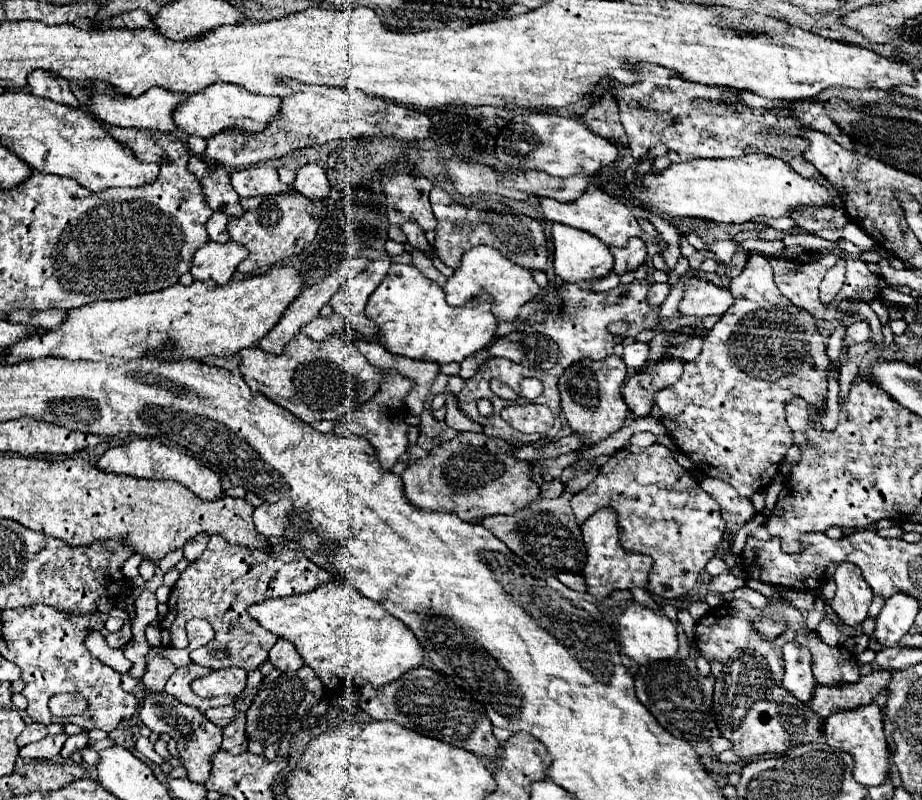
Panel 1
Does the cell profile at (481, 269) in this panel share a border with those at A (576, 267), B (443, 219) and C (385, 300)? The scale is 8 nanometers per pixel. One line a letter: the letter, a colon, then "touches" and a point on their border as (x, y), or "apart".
A: apart
B: touches (499, 253)
C: touches (472, 299)

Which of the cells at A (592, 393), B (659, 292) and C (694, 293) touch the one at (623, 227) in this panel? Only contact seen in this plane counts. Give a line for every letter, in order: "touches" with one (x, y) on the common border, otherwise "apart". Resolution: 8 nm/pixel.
A: apart
B: apart
C: apart

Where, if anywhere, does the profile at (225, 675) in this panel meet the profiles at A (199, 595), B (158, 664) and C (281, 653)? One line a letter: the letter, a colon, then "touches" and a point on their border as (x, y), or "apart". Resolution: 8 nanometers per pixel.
A: touches (232, 666)
B: apart
C: apart

